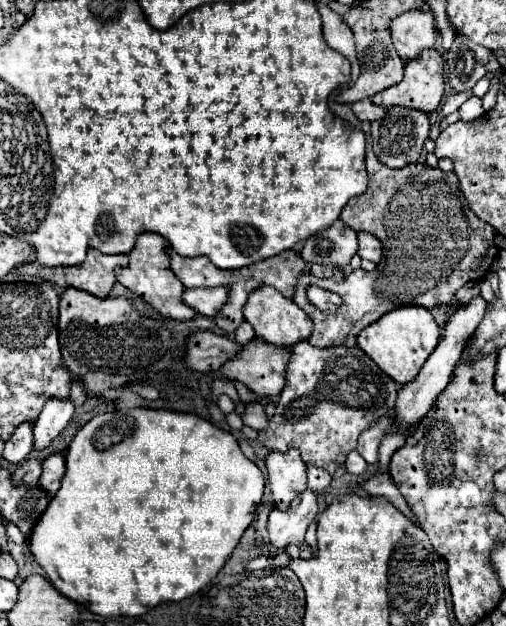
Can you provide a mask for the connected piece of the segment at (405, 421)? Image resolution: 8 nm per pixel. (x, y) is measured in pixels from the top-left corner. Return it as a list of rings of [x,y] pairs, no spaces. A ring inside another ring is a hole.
[[[476,295],[470,303],[458,307],[452,313],[452,317],[448,319],[448,323],[446,323],[446,327],[442,331],[442,337],[440,337],[436,349],[432,351],[432,355],[428,357],[428,361],[424,363],[424,367],[420,369],[416,379],[412,383],[402,385],[400,391],[398,391],[398,401],[396,401],[396,407],[394,407],[394,415],[396,415],[396,421],[400,425],[414,425],[424,417],[424,413],[428,413],[432,409],[438,395],[450,383],[450,377],[452,377],[452,371],[454,371],[454,367],[456,367],[456,363],[460,359],[460,353],[462,353],[466,341],[472,337],[478,323],[482,321],[484,311],[486,311],[486,301],[482,299],[482,295]]]

